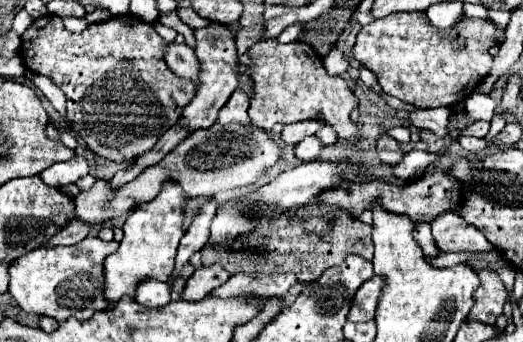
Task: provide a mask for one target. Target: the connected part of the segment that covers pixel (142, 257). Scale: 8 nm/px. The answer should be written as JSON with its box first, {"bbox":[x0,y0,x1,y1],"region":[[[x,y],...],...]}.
{"bbox":[104,182,190,306],"region":[[[164,182],[158,198],[144,202],[142,206],[136,206],[134,212],[124,222],[124,238],[120,242],[120,248],[110,254],[104,260],[106,270],[106,298],[108,306],[114,306],[122,296],[134,296],[134,286],[142,278],[158,278],[162,282],[168,280],[168,276],[174,270],[174,258],[178,250],[178,242],[184,236],[184,204],[190,198],[182,194],[182,188],[178,182]]]}

